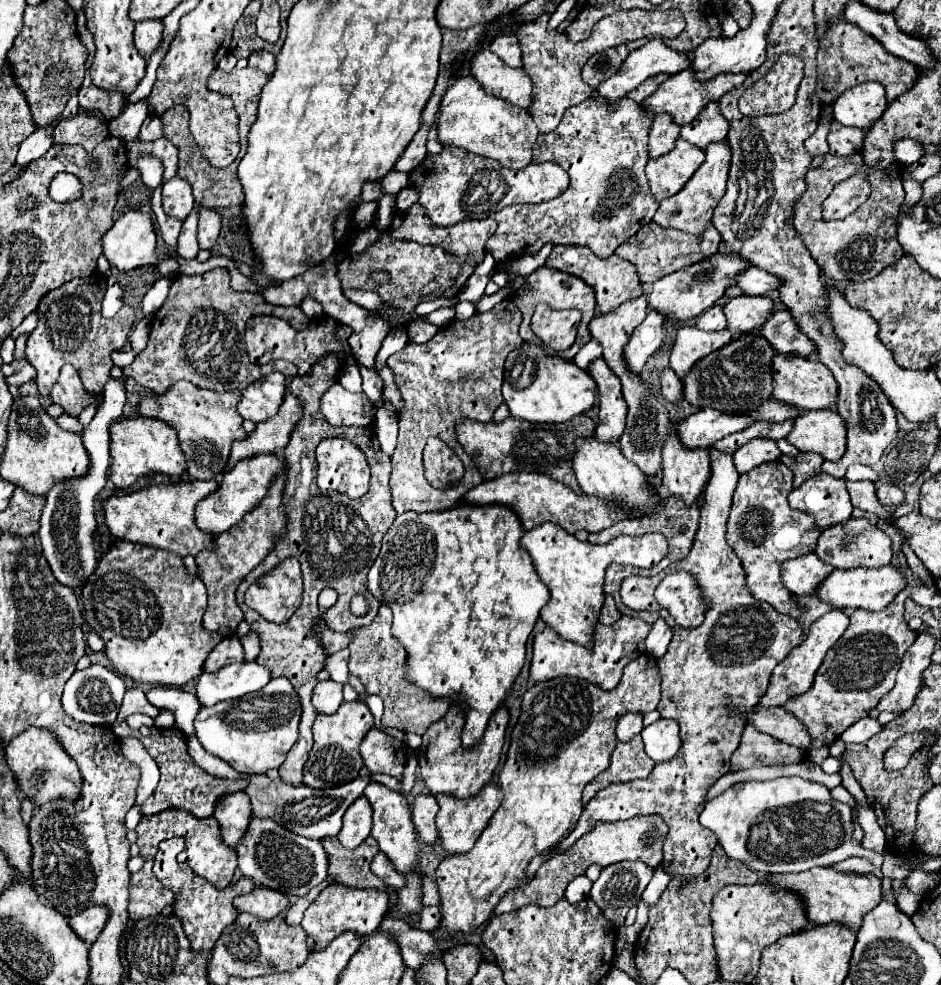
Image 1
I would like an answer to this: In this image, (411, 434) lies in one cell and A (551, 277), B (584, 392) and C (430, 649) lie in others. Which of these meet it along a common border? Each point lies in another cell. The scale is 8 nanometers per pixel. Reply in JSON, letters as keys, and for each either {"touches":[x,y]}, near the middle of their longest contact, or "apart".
{"A":{"touches":[522,318]},"B":{"touches":[503,371]},"C":{"touches":[428,511]}}

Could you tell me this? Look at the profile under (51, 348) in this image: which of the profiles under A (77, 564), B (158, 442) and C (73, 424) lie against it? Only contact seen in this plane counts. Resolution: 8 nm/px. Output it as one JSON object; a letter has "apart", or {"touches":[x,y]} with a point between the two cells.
{"A":{"touches":[104,384]},"B":"apart","C":"apart"}

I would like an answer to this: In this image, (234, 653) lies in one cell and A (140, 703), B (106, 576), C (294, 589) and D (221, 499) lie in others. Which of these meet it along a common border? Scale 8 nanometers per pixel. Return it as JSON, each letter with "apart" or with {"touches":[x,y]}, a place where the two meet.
{"A":"apart","B":{"touches":[209,653]},"C":"apart","D":"apart"}

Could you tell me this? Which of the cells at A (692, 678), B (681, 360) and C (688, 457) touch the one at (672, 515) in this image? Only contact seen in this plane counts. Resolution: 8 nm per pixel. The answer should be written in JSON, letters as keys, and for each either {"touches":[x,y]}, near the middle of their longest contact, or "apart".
{"A":{"touches":[693,537]},"B":"apart","C":{"touches":[682,501]}}

